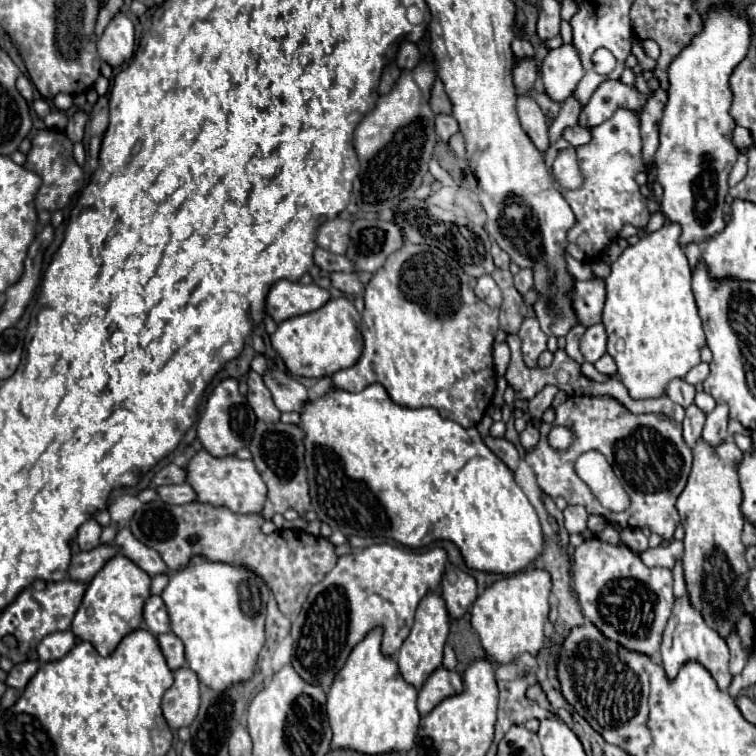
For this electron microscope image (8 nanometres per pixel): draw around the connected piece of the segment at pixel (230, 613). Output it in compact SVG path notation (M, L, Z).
M191 555L183 569L169 575L169 585L163 589L161 599L171 619L171 631L183 641L187 663L197 673L201 683L215 691L223 691L223 687L231 687L231 683L239 683L239 679L251 679L255 659L265 643L263 623L265 605L269 599L269 587L257 573L241 565L229 565L221 561L209 561L203 555Z

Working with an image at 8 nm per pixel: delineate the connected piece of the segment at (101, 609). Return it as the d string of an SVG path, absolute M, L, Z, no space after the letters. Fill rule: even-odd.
M115 553L87 585L81 607L77 609L71 623L73 635L91 643L103 657L113 653L119 641L139 627L143 619L143 599L149 595L149 585L151 577L141 567L137 567L123 553Z

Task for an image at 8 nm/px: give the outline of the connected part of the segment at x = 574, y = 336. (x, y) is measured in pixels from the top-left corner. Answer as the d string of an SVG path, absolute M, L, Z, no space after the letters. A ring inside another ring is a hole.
M575 325L569 333L567 333L567 347L565 347L565 351L567 351L567 355L571 357L571 359L575 359L577 363L583 363L585 359L583 359L583 355L581 355L581 351L579 351L579 337L585 333L585 327L583 325Z

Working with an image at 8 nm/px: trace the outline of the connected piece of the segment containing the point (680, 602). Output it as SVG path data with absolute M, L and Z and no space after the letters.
M687 595L675 599L673 613L671 613L667 627L663 631L661 661L663 661L665 673L669 679L673 679L677 675L679 667L687 661L699 661L715 677L721 691L727 691L731 685L731 679L733 679L733 675L729 673L729 647L727 647L725 639L705 623L703 615L691 605Z

